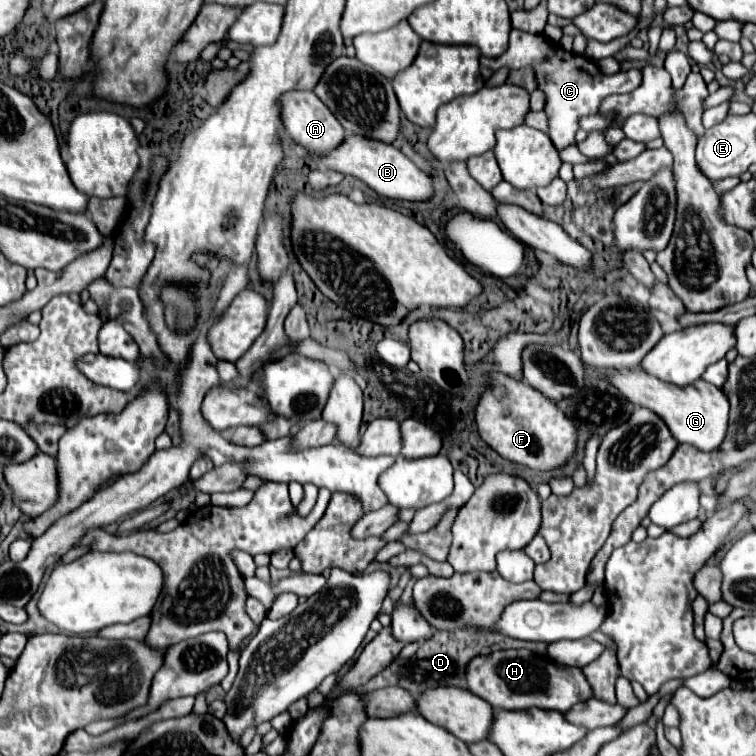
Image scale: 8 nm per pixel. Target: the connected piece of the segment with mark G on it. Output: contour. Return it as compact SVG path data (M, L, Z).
M619 370L615 374L609 374L609 382L617 386L621 394L631 402L653 410L669 426L677 442L693 444L703 452L717 450L723 444L729 424L729 400L721 388L707 384L705 380L697 380L687 388L679 388L655 376L649 376L643 370Z

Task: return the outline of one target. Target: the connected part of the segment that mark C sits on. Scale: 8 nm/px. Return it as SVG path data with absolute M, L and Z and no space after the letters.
M511 30L509 48L497 58L481 56L481 66L491 68L493 72L497 68L533 68L537 88L545 94L545 114L549 118L547 134L557 150L563 150L577 142L575 134L579 130L579 118L599 114L599 106L607 96L629 94L641 84L641 70L637 68L609 76L603 74L593 60L563 50L559 44L549 42L543 34L529 34L523 30Z

